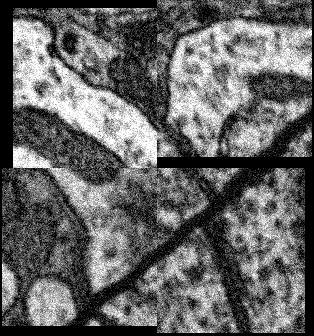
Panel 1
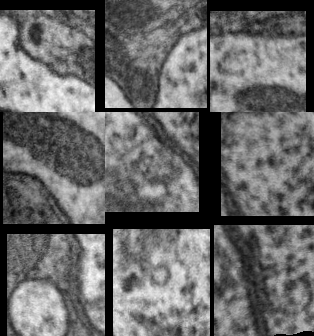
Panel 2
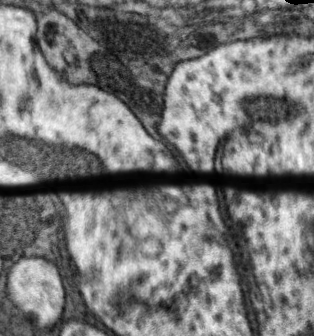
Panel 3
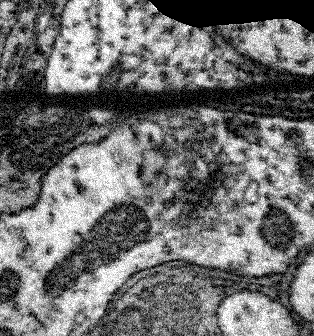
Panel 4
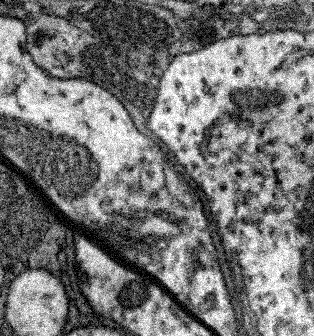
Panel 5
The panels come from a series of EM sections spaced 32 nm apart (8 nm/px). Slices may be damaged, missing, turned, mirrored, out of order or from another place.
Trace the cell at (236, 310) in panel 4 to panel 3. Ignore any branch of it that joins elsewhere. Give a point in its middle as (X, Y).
(36, 288)

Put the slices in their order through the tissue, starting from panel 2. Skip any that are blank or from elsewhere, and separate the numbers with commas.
2, 1, 3, 5, 4

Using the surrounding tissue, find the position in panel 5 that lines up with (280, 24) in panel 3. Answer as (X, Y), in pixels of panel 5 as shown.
(276, 22)

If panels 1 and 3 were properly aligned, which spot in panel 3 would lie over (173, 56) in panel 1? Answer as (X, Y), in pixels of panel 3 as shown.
(172, 78)

